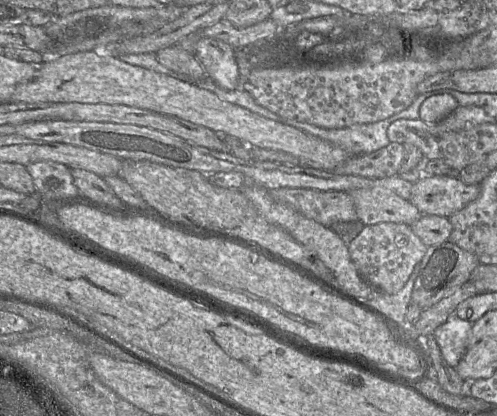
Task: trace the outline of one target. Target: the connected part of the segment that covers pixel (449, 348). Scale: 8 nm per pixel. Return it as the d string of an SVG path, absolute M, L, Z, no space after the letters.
M451 314L447 321L433 333L434 339L445 361L456 367L466 352L472 323Z

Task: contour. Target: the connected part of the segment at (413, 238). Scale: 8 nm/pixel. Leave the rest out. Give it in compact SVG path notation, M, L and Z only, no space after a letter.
M382 222L365 225L360 234L349 243L349 253L361 276L377 291L387 294L399 292L407 283L415 266L420 263L428 247L412 231L411 225L404 223Z

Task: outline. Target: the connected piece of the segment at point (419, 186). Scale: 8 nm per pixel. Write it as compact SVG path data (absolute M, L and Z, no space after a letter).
M422 176L413 183L409 201L423 215L449 218L476 200L481 184L467 185L458 176Z

